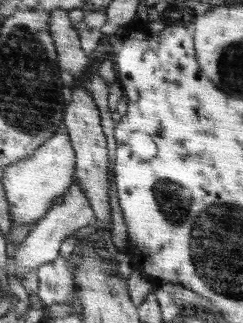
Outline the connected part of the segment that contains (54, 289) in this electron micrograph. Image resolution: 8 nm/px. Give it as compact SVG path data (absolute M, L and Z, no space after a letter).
M58 256L48 264L37 268L39 287L37 298L50 306L52 303L72 303L76 296L76 288L68 260Z

